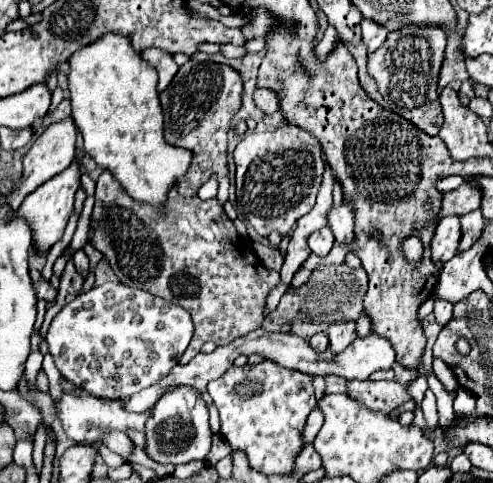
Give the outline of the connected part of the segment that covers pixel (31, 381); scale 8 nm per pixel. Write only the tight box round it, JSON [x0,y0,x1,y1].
[25,350,44,388]

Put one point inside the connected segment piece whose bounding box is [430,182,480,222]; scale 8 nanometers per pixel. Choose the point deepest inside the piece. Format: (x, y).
(464, 199)

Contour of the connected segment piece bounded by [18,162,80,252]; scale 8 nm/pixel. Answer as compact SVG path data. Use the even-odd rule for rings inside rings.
M72 162L70 168L54 176L54 180L48 180L46 184L38 186L30 196L26 196L26 200L18 210L18 216L24 218L32 230L32 250L48 252L62 238L68 216L74 210L74 192L78 190L78 184L80 184L80 168L76 162Z

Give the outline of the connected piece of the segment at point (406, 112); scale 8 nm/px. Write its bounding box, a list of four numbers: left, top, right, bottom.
[368,24,446,136]

